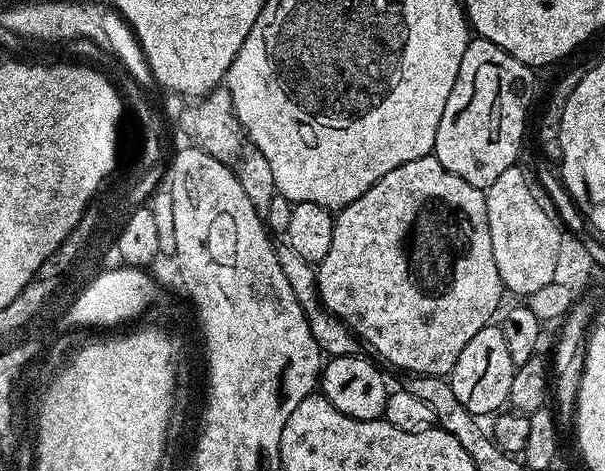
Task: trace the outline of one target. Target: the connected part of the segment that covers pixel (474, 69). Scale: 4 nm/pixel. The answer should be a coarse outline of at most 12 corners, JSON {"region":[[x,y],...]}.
{"region":[[470,39],[432,155],[487,190],[518,163],[534,69]]}

